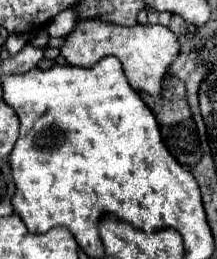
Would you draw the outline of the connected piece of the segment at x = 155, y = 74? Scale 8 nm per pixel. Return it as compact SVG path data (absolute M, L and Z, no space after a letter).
M84 19L80 21L72 33L64 37L64 45L60 47L60 55L70 63L78 67L90 67L98 59L106 55L114 55L120 59L124 75L128 77L128 83L136 91L146 91L152 95L160 93L162 77L170 73L170 63L178 55L178 39L176 35L162 25L112 25L110 21L100 19Z

